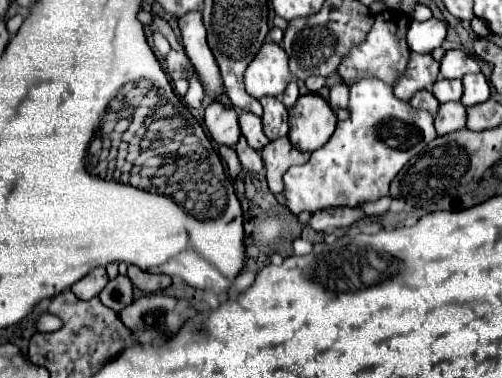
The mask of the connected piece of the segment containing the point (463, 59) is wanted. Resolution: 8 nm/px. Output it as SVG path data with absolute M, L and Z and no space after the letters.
M451 49L443 55L443 59L441 59L441 77L461 79L467 73L479 73L479 65L463 49Z

